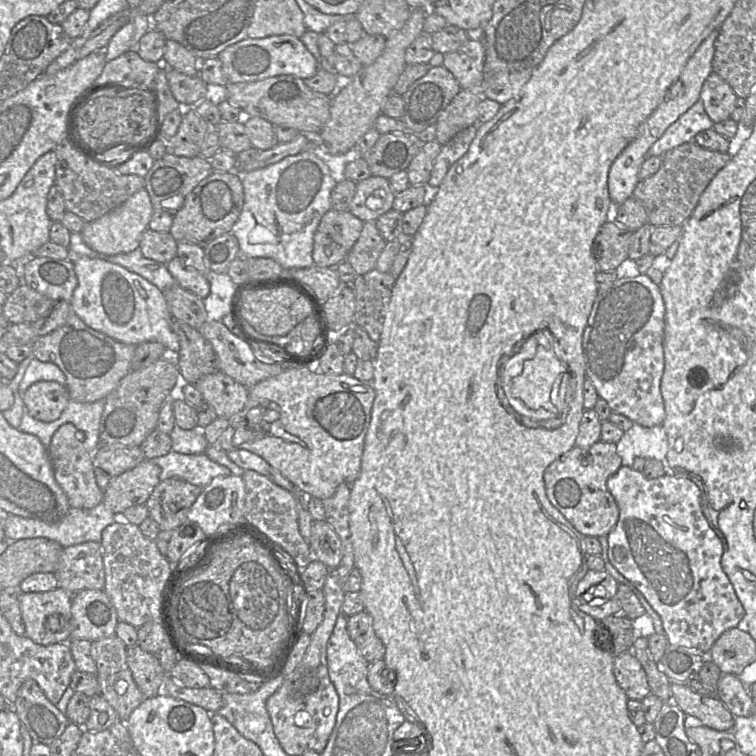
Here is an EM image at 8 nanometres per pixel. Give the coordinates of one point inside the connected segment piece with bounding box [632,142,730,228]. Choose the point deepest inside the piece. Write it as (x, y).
(669, 196)

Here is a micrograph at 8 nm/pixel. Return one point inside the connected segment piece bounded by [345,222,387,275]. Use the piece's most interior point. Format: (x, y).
(363, 256)

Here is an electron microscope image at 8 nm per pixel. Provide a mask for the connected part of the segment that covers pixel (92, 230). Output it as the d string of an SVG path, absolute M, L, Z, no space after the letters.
M142 188L112 211L94 221L86 222L80 232L82 239L88 247L102 254L131 252L139 247L141 236L148 229L153 211L150 196L147 190Z

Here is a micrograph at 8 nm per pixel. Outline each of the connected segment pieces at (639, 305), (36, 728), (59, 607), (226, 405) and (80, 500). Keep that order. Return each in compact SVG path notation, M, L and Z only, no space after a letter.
M643 273L633 278L617 279L610 287L599 288L583 332L586 379L591 381L599 398L607 402L612 413L621 414L643 427L661 425L665 419L665 406L660 390L665 365L664 327L665 304L661 291Z
M27 679L21 684L15 701L10 704L10 708L15 711L20 722L25 725L35 743L51 745L71 723L66 714L61 712L57 705L47 698L41 687L33 679Z
M60 587L46 592L20 593L25 635L41 645L69 642L73 630L71 606L74 594Z
M221 371L207 374L194 383L196 389L201 393L203 401L213 407L217 417L229 419L241 411L248 400L248 388L236 382Z
M65 423L53 434L48 453L55 479L65 492L70 507L91 509L103 501L103 490L97 485L93 467L93 452L89 452L84 447L84 438L84 432L78 430L74 424Z

